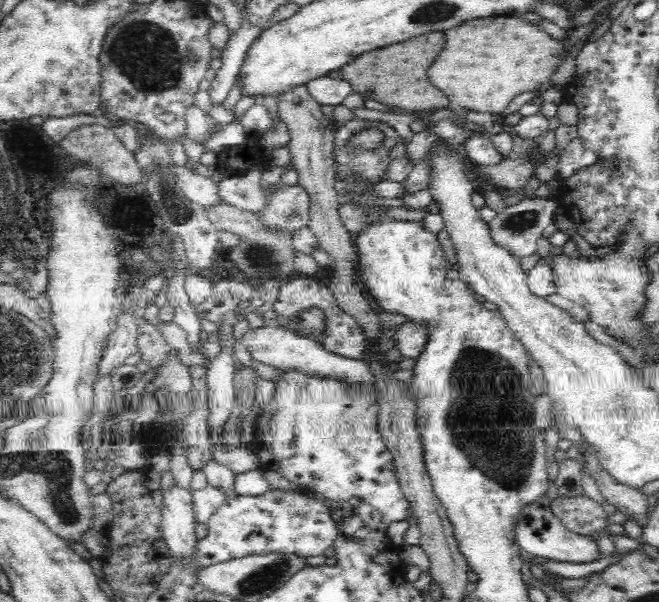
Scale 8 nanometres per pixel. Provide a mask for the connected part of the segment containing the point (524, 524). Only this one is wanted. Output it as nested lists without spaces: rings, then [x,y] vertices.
[[[543,495],[522,512],[522,520],[516,524],[515,543],[524,550],[546,560],[570,563],[589,563],[600,556],[596,538],[568,531],[550,511],[551,500]]]

